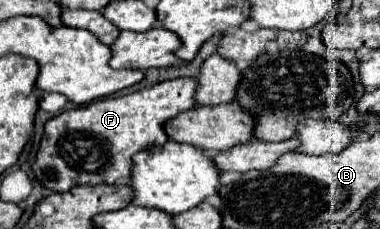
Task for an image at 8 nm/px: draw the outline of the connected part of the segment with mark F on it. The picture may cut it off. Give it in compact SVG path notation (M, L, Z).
M171 79L123 97L107 97L59 113L45 125L33 163L35 177L57 193L65 193L77 185L127 183L133 169L133 155L141 149L149 149L149 145L165 145L165 141L169 141L165 123L197 107L195 91L197 79Z

